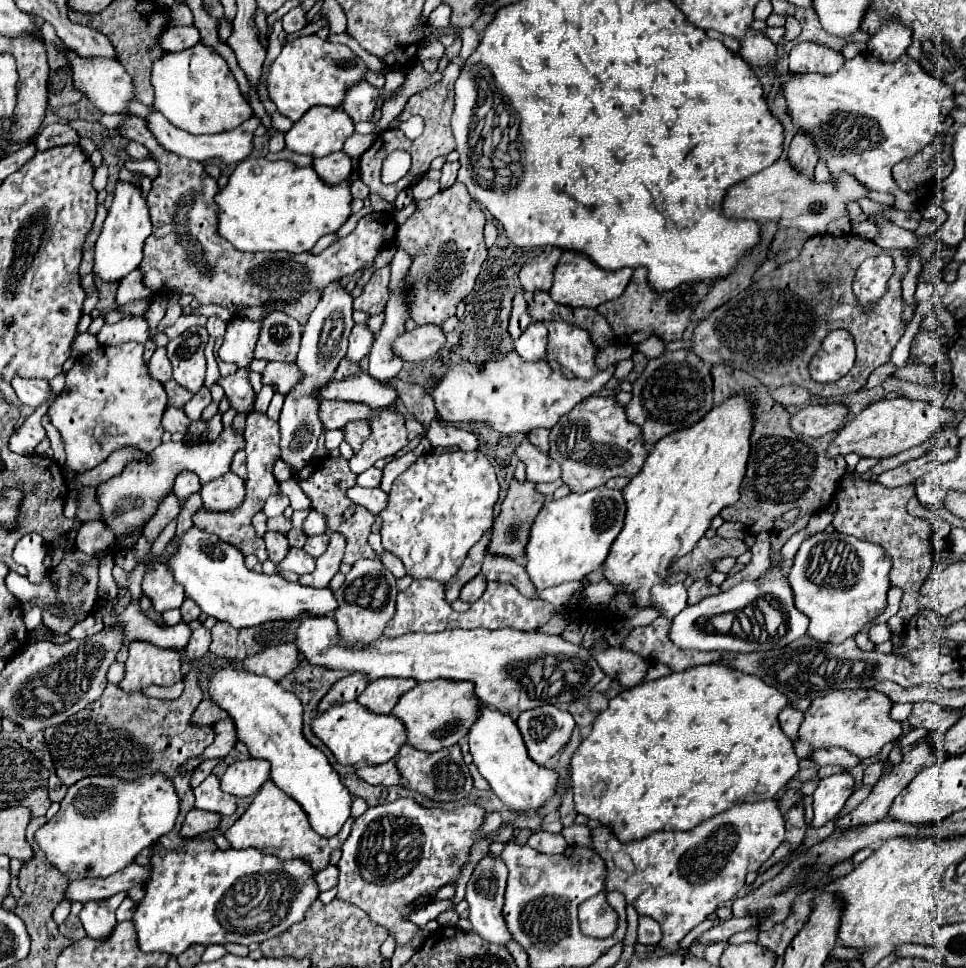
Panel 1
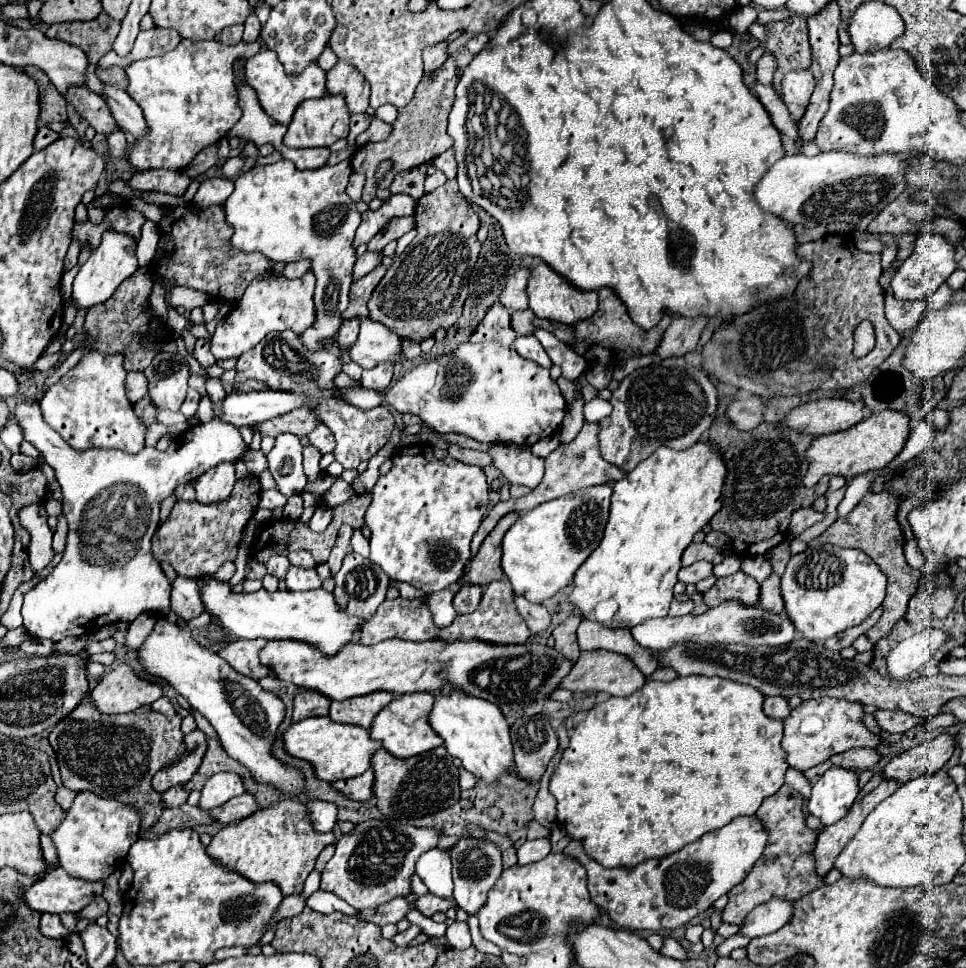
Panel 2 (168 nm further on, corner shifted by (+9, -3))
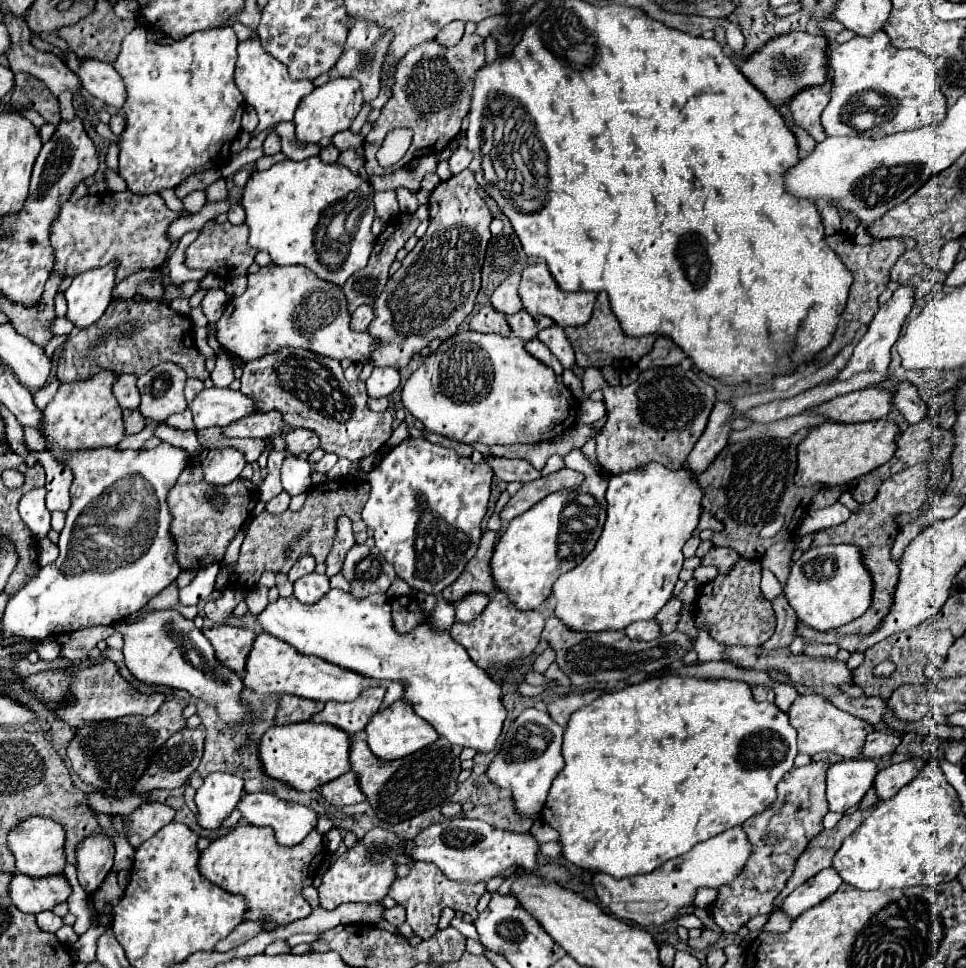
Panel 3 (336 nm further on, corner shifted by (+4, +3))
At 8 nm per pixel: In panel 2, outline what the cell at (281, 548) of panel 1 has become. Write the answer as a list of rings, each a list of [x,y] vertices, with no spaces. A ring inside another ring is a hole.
[[[277,554],[277,556],[271,556],[265,566],[267,566],[269,574],[275,574],[281,580],[281,578],[285,578],[285,572],[289,568],[289,560],[287,560],[287,556],[279,556]]]

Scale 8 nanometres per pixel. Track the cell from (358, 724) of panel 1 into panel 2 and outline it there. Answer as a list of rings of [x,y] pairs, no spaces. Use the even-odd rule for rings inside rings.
[[[315,716],[295,722],[283,736],[287,752],[301,760],[309,760],[315,774],[327,782],[363,774],[371,768],[371,756],[381,748],[379,740],[371,740],[367,728],[355,728],[355,724],[335,724],[329,716]]]

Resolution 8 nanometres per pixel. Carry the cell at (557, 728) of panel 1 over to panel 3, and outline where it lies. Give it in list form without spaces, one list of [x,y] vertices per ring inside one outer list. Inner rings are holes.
[[[528,708],[508,728],[502,748],[498,750],[498,754],[494,756],[494,760],[486,770],[490,782],[494,782],[498,788],[508,788],[512,792],[514,808],[524,818],[534,820],[534,816],[542,810],[546,802],[552,780],[564,768],[564,758],[560,752],[562,734],[564,734],[564,728],[558,726],[548,716],[548,712]]]

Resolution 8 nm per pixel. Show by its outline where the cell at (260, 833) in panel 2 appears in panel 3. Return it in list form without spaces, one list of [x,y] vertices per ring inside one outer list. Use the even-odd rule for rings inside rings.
[[[240,824],[200,854],[198,870],[228,894],[244,896],[248,906],[244,920],[262,922],[264,930],[270,932],[278,926],[306,918],[312,912],[308,902],[300,896],[300,890],[312,884],[320,868],[316,864],[322,862],[324,850],[324,838],[316,830],[312,830],[302,844],[284,848],[276,842],[270,828]]]

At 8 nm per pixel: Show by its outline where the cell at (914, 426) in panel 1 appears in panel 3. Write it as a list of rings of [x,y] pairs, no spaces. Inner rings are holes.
[[[874,420],[860,424],[844,422],[824,422],[812,428],[798,446],[798,468],[796,486],[844,486],[854,478],[860,478],[874,468],[882,466],[896,452],[896,436],[900,434],[898,424],[890,420]]]

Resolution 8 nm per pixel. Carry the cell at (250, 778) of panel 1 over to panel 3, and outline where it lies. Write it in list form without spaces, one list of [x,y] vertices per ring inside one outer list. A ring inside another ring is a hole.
[[[216,772],[204,778],[204,784],[196,790],[194,802],[198,806],[198,826],[206,830],[216,830],[230,816],[242,798],[240,778],[234,774]]]

